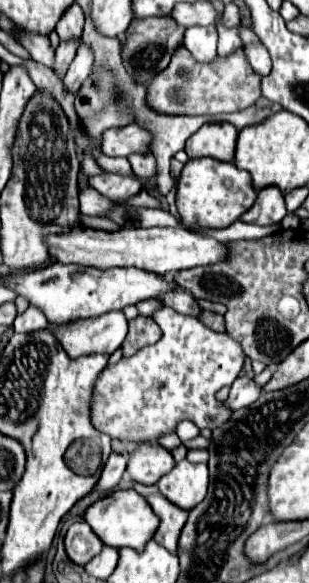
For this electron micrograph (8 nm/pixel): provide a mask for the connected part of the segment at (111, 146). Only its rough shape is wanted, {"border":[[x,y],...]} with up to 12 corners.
{"border":[[131,123],[103,131],[109,157],[149,151],[145,129]]}

